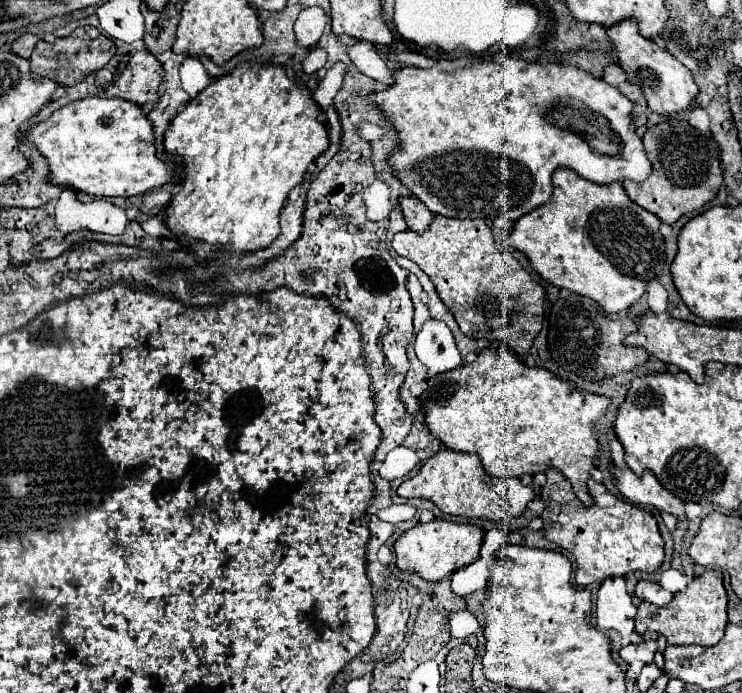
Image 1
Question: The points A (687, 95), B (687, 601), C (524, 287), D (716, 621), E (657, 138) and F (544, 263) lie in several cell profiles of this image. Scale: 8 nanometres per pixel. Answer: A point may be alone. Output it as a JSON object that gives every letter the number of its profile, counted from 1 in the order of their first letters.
{"A":1,"B":2,"C":3,"D":2,"E":4,"F":5}

